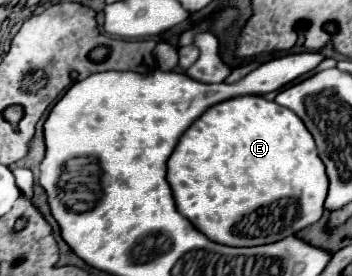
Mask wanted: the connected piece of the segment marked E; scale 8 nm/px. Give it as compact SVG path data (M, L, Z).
M237 96L237 98L229 98L217 106L211 106L209 110L205 110L187 130L185 134L179 138L173 154L167 160L167 182L171 186L173 200L177 204L177 210L199 230L203 232L207 238L211 238L213 242L225 244L225 246L259 246L259 244L271 244L277 242L285 236L291 236L295 232L299 232L305 226L315 224L321 216L323 216L323 202L325 202L325 190L327 190L327 174L325 174L325 166L321 162L321 158L317 156L317 148L315 148L315 140L309 134L309 130L305 128L305 124L301 122L299 116L295 116L289 108L279 106L277 102L269 102L263 96Z

